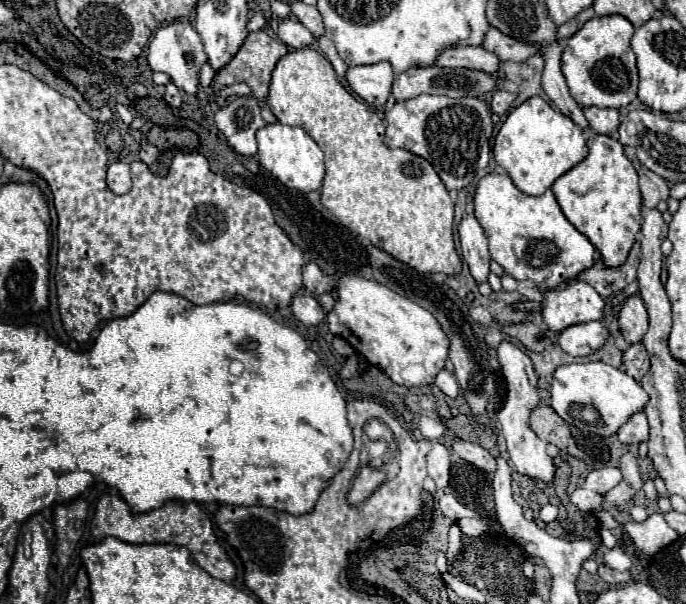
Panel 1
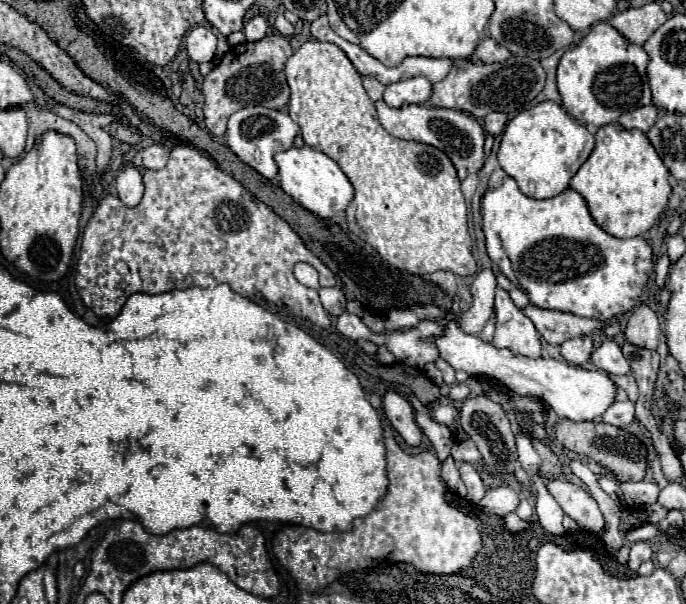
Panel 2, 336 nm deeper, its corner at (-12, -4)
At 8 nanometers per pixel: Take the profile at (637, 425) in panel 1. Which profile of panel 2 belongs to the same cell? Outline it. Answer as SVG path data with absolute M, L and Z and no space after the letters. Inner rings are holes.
M614 401L608 411L604 411L602 415L604 423L616 425L616 427L628 427L634 421L634 403L630 401Z

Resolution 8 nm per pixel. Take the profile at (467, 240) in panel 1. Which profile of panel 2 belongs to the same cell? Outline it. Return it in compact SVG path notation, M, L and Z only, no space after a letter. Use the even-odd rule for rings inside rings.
M484 269L476 275L472 287L472 305L464 315L460 317L458 325L464 333L470 335L480 335L484 325L488 323L492 315L492 305L494 305L494 291L496 291L496 277L490 269Z

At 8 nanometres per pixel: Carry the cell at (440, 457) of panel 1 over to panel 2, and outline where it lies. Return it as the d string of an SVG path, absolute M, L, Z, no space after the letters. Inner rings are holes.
M462 463L460 465L460 477L462 477L462 481L464 481L464 485L466 485L466 489L468 489L468 499L470 501L480 501L482 499L482 495L484 495L484 483L482 483L482 479L480 479L480 475L476 473L476 469L474 469L474 465L472 463Z

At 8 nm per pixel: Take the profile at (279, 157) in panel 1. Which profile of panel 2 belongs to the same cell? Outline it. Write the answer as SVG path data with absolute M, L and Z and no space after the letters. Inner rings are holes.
M302 147L302 149L288 149L280 151L276 157L278 163L278 175L280 175L280 187L284 193L288 193L300 207L306 211L322 217L322 219L332 219L336 213L346 211L348 203L354 199L354 187L344 175L344 171L322 151Z

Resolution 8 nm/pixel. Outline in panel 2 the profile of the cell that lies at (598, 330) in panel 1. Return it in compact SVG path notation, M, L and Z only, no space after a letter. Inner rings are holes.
M610 339L602 341L602 345L600 345L598 349L594 349L590 361L592 361L598 369L606 371L606 373L612 375L612 377L614 377L614 375L630 375L630 373L632 373L632 371L630 371L630 365L628 365L628 361L626 361L626 357L624 357L622 351L620 351L620 345L618 345L616 341L610 341Z

